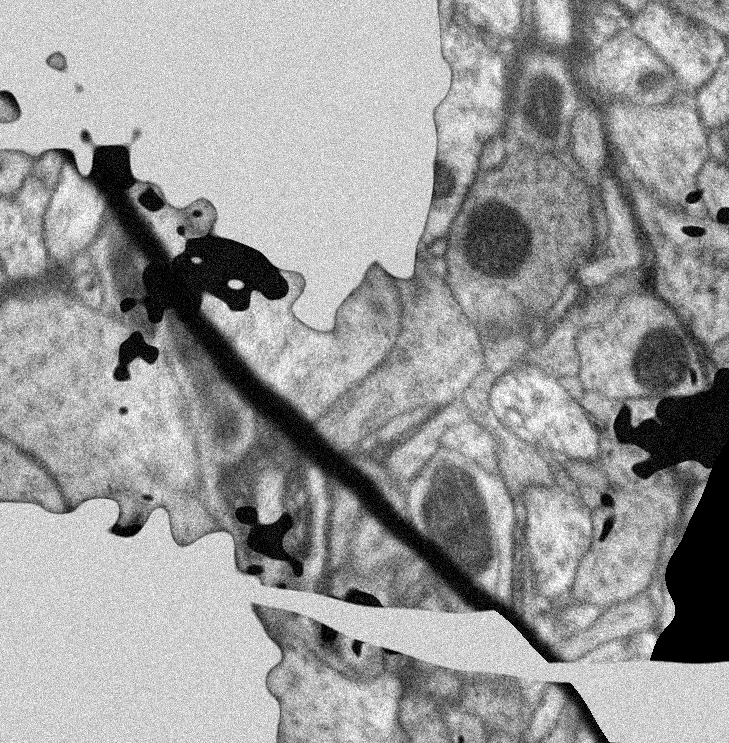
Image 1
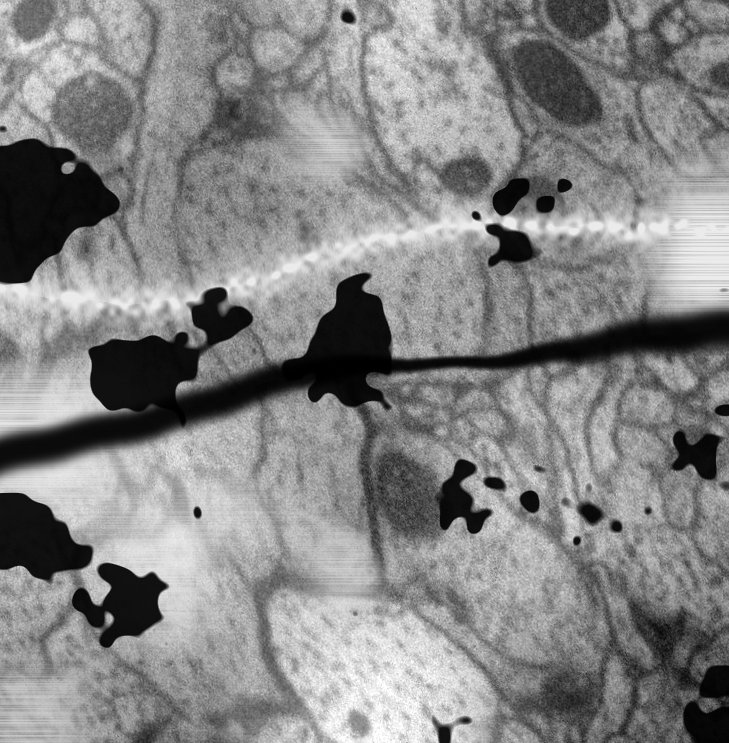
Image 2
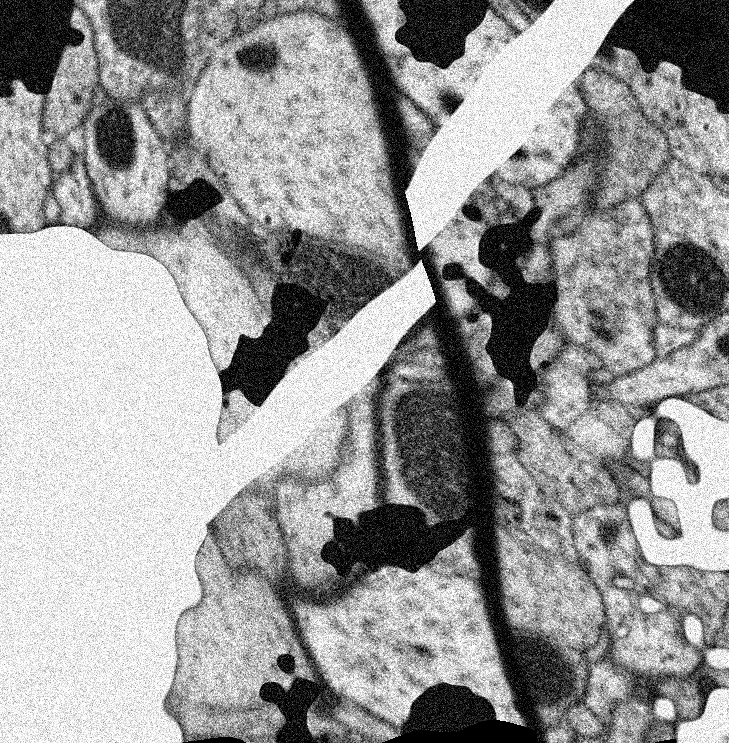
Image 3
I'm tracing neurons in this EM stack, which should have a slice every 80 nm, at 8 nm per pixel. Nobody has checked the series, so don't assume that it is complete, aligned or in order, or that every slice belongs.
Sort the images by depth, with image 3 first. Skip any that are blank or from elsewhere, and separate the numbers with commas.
3, 2, 1

